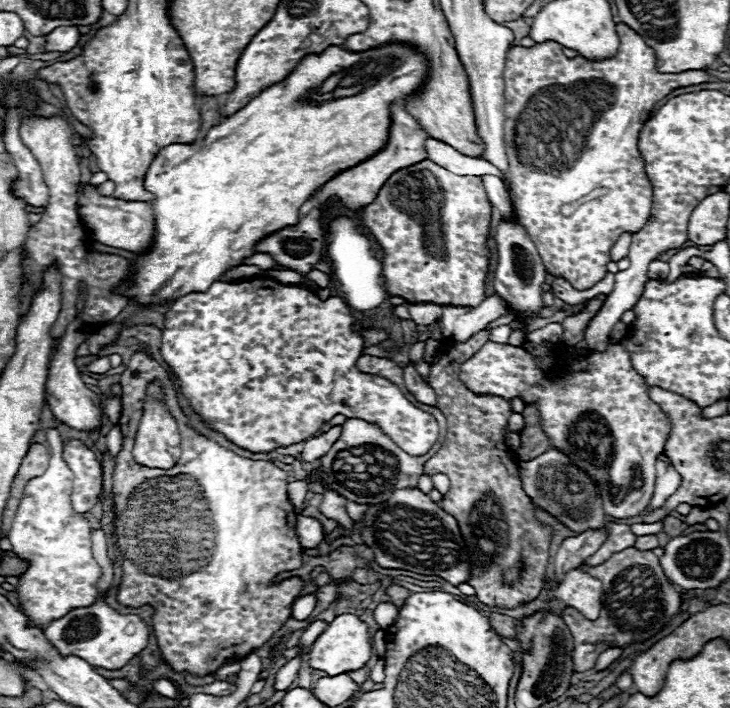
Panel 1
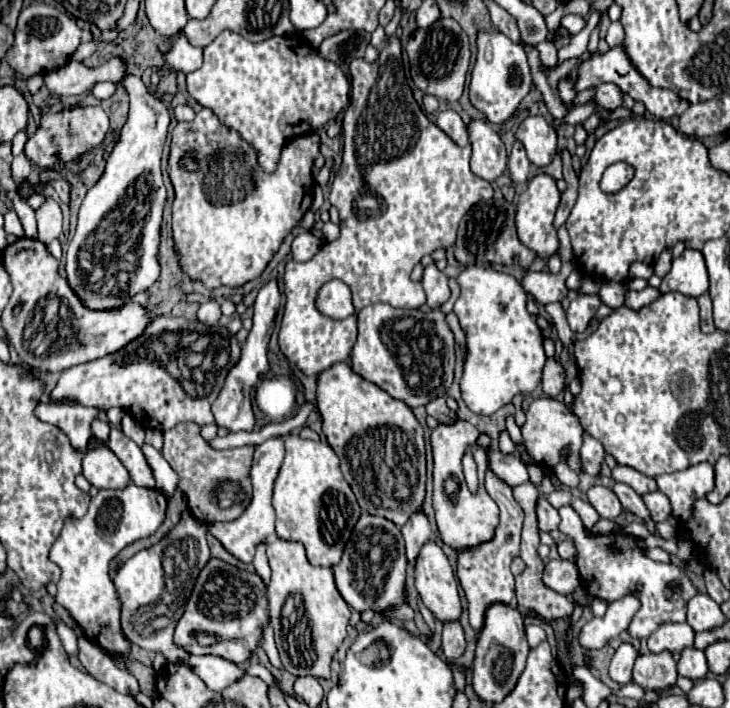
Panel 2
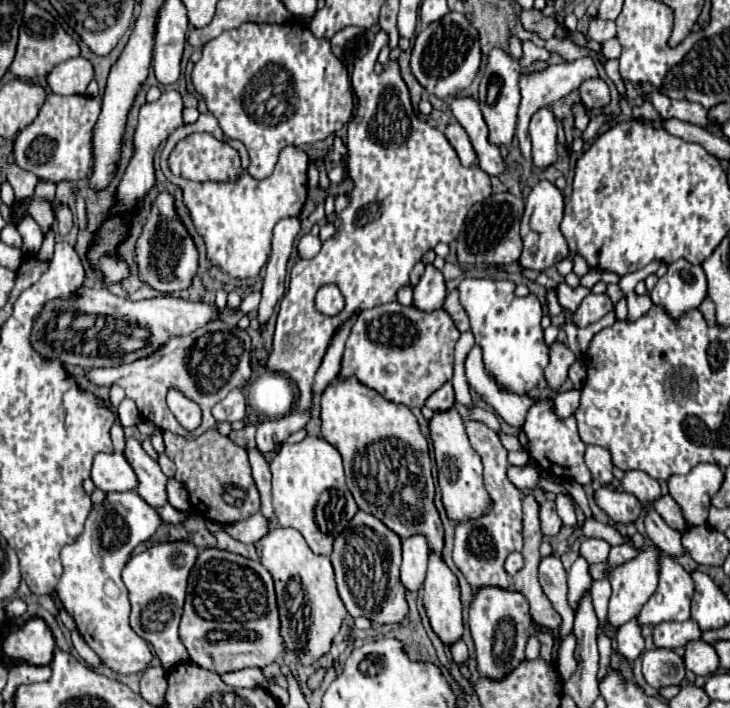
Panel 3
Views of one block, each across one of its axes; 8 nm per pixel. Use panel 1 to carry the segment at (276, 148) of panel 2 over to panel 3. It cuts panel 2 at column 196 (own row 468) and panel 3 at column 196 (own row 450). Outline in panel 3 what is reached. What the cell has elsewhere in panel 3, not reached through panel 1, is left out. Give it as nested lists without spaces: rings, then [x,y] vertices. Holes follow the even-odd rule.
[[[252,24],[222,32],[202,48],[202,58],[192,68],[194,90],[206,100],[228,138],[240,140],[250,154],[250,176],[264,180],[272,174],[284,146],[304,146],[338,132],[352,116],[354,96],[348,70],[330,50],[328,40],[318,40],[304,24]]]

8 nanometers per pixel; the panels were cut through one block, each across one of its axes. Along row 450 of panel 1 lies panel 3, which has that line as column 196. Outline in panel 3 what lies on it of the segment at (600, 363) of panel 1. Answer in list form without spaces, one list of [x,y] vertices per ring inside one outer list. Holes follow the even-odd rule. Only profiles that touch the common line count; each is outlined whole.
[[[202,550],[188,580],[188,596],[180,620],[180,640],[186,646],[192,662],[216,674],[250,666],[264,668],[278,662],[286,650],[280,638],[274,582],[268,570],[260,562],[226,550]],[[210,632],[222,634],[222,640],[210,642]]]

